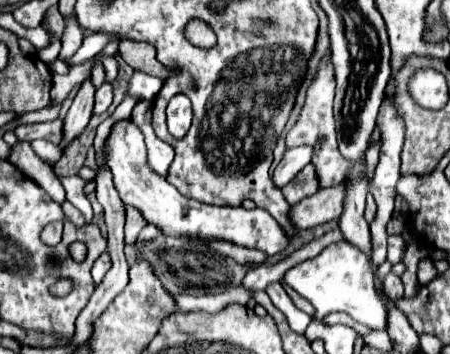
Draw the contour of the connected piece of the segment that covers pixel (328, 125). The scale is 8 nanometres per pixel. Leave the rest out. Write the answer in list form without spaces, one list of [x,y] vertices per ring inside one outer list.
[[[323,60],[319,66],[317,76],[313,78],[309,90],[307,90],[307,102],[301,110],[301,116],[297,124],[287,134],[287,148],[309,144],[313,146],[313,164],[317,168],[317,176],[323,188],[327,186],[339,186],[345,178],[345,172],[351,168],[351,162],[347,162],[339,150],[337,150],[337,127],[333,115],[333,101],[335,97],[335,71],[331,60]]]

